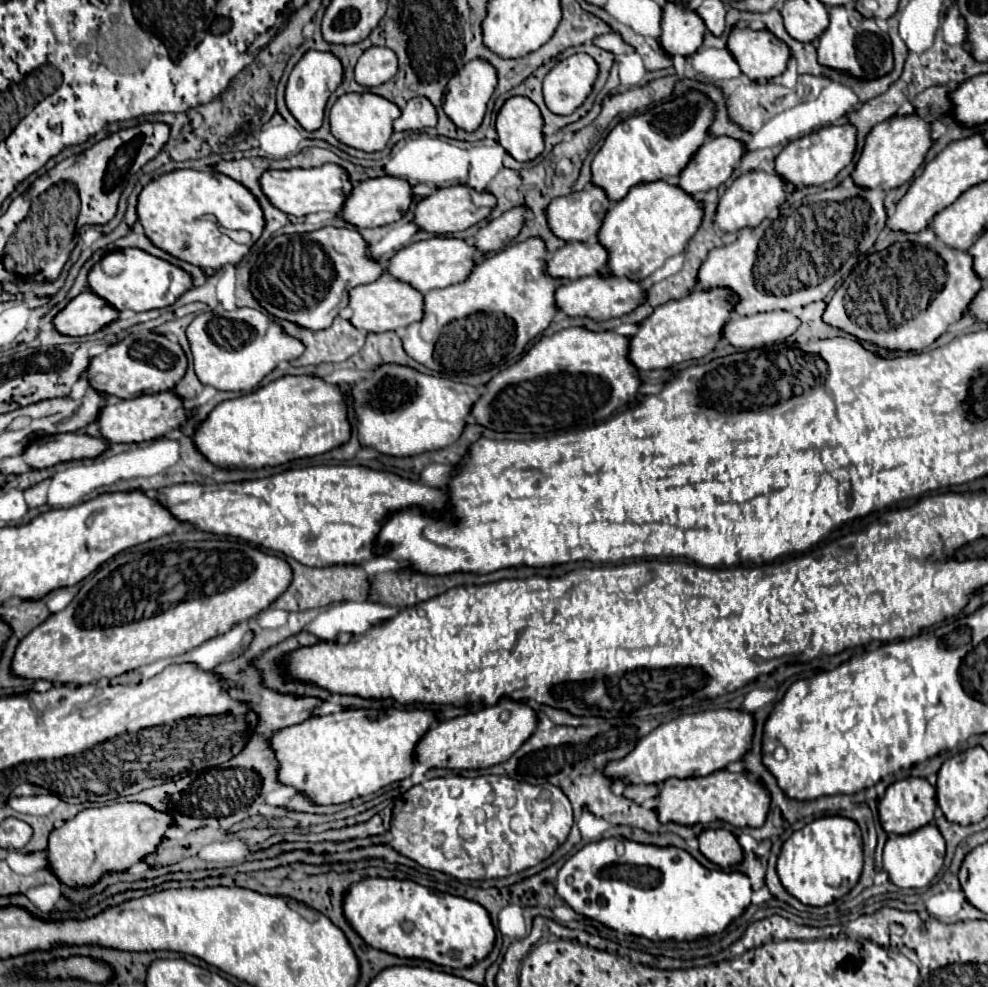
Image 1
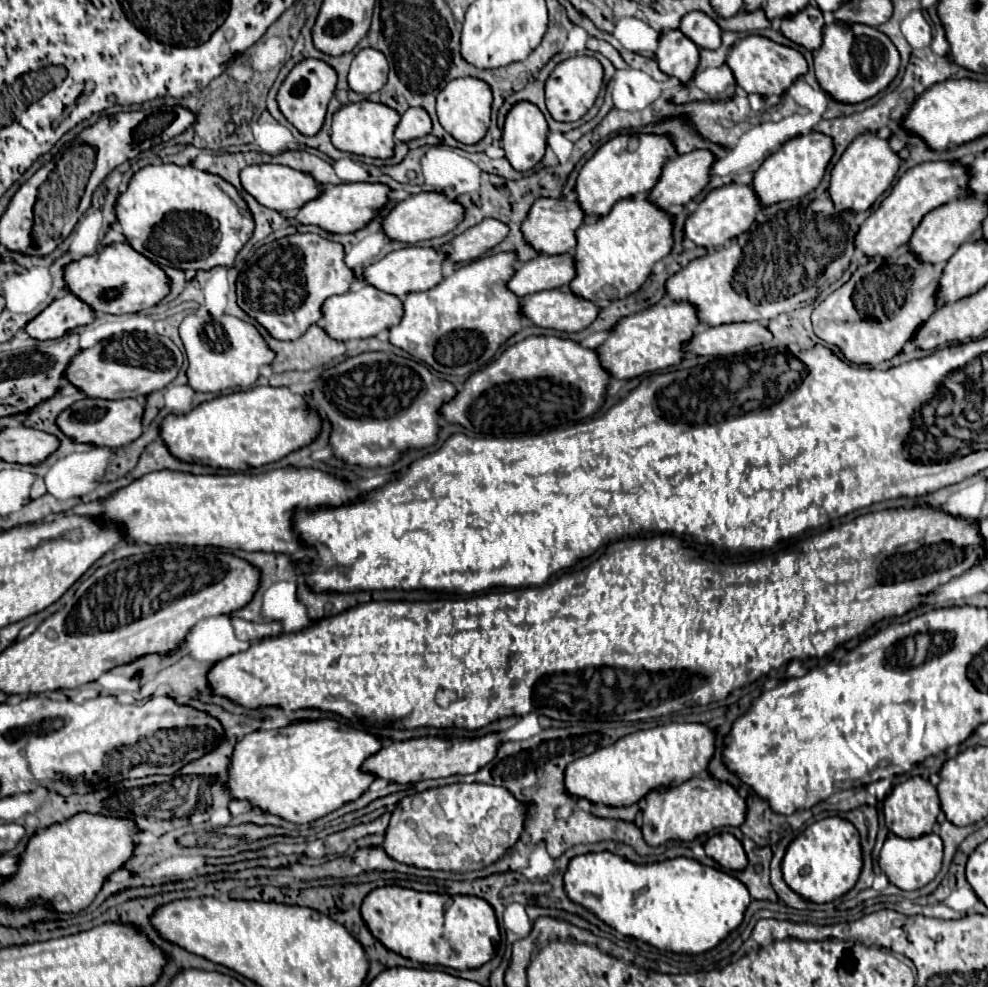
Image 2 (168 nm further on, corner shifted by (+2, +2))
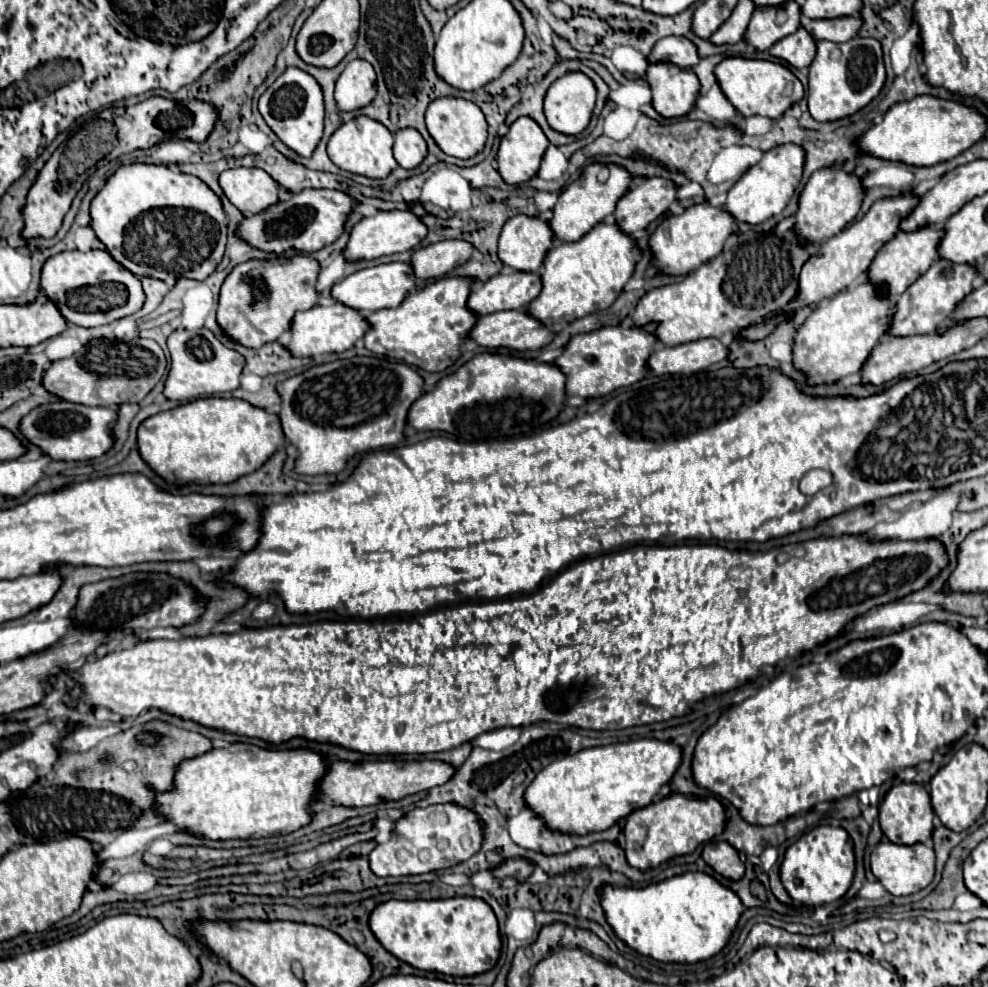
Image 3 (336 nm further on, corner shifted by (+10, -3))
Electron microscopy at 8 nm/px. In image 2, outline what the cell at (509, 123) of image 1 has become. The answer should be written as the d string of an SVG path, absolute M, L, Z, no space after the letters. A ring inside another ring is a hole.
M529 102L515 104L503 128L503 150L509 164L519 172L527 172L543 160L545 146L547 120L541 110Z

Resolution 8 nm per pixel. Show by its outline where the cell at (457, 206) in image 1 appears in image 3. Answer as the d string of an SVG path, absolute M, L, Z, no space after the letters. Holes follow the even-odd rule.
M411 209L379 211L373 217L361 219L353 227L351 239L349 239L347 249L345 249L345 257L347 257L347 261L359 261L359 259L377 259L381 255L393 255L393 253L409 251L409 249L417 247L425 239L425 235L427 235L427 225Z

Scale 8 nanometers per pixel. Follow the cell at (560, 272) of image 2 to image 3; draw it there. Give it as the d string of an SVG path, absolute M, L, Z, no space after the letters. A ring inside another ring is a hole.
M503 271L477 285L467 305L479 315L489 315L503 309L525 309L525 305L529 305L537 293L541 293L539 273Z

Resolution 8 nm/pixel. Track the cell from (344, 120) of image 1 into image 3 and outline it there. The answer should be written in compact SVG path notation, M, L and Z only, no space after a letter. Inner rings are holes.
M359 115L347 123L343 123L329 139L327 143L327 153L335 165L341 169L367 175L367 177L387 177L391 169L397 167L397 161L393 157L393 135L391 131L381 125L379 121L373 121L371 117Z

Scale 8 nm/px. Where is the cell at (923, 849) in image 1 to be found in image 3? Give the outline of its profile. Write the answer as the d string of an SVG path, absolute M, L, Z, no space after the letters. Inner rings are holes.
M881 839L879 845L871 853L871 871L891 895L911 895L911 893L921 891L933 881L935 853L925 843L895 845L889 839Z

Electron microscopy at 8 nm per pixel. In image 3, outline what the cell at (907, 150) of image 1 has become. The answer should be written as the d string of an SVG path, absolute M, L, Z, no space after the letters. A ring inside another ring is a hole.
M831 165L819 169L807 181L801 197L799 211L795 213L795 231L801 241L821 241L823 237L837 235L843 227L847 227L855 215L859 213L865 197L863 179L855 173L847 173L843 165Z

